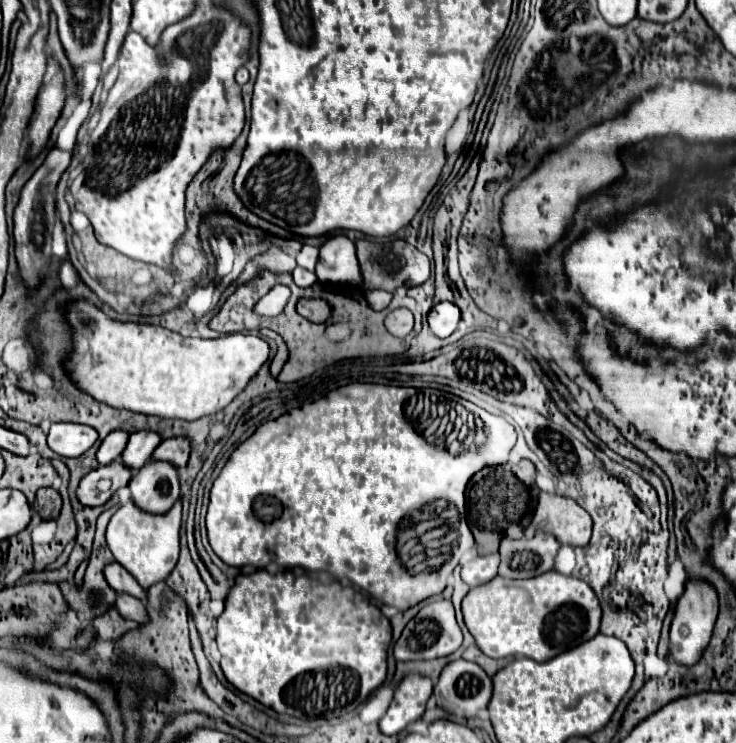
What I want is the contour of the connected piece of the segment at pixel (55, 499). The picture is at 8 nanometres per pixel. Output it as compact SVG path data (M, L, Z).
M41 488L37 492L37 512L43 516L43 518L53 518L59 514L61 510L61 496L57 490L53 488Z

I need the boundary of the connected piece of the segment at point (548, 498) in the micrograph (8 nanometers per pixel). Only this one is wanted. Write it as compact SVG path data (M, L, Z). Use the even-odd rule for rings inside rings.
M541 492L533 522L525 530L525 536L531 538L537 532L553 534L567 546L587 546L591 538L591 516L571 498Z

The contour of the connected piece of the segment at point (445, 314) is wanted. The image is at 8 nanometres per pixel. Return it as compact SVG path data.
M439 302L429 312L429 328L437 338L449 338L457 322L461 320L461 312L453 302Z

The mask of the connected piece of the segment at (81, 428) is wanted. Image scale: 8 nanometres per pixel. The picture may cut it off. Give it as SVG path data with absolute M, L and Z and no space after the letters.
M53 424L47 436L49 448L65 458L85 454L97 440L97 432L85 424Z

